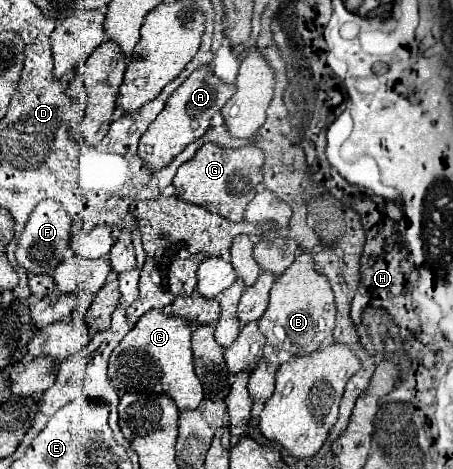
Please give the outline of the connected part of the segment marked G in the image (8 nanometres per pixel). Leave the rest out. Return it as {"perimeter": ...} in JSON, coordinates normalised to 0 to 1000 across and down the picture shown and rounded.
{"perimeter":[[[453,305],[426,330],[426,339],[417,339],[391,360],[391,373],[382,377],[382,394],[395,407],[391,420],[457,441],[461,450],[483,454],[506,471],[523,475],[536,467],[545,433],[563,420],[567,394],[581,386],[581,343],[585,330],[563,309],[506,318],[479,305]]]}

